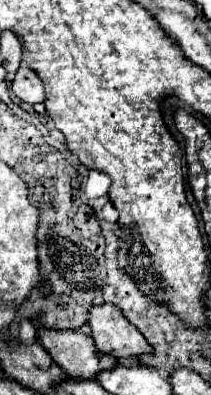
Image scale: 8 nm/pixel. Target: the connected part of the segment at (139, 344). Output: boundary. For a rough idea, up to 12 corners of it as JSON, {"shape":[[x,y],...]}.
{"shape":[[113,304],[89,310],[99,352],[137,358],[153,352]]}

